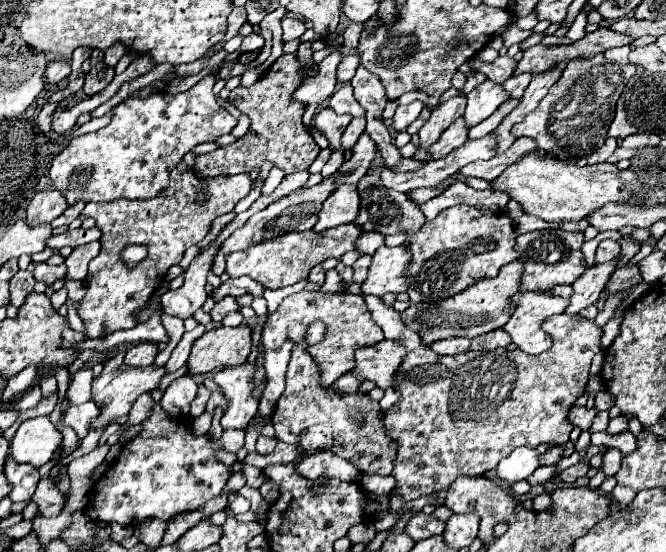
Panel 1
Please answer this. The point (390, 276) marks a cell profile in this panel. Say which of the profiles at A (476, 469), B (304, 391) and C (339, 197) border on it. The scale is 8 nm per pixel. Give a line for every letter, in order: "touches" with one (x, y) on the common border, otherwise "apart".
A: touches (372, 294)
B: apart
C: apart

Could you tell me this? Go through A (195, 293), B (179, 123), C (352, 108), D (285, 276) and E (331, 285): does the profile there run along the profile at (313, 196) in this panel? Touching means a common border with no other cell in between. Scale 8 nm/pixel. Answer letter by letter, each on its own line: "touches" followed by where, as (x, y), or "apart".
A: touches (215, 257)
B: apart
C: apart
D: touches (263, 240)
E: apart

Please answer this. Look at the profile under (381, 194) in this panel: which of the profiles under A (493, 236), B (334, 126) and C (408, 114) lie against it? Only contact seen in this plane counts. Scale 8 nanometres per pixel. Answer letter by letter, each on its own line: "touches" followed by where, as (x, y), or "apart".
A: touches (418, 229)
B: apart
C: apart

